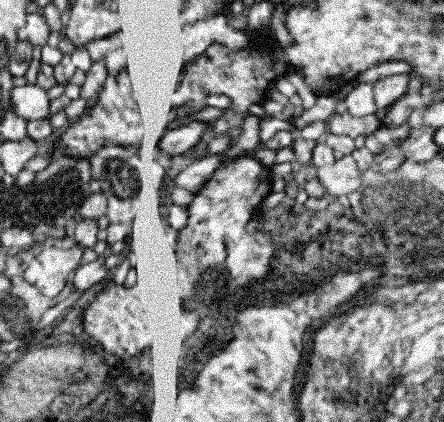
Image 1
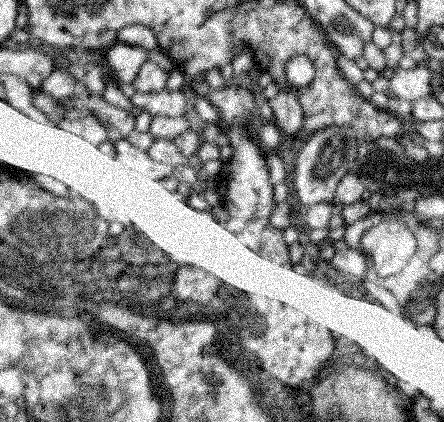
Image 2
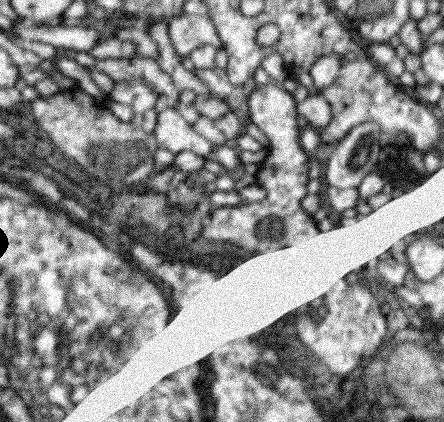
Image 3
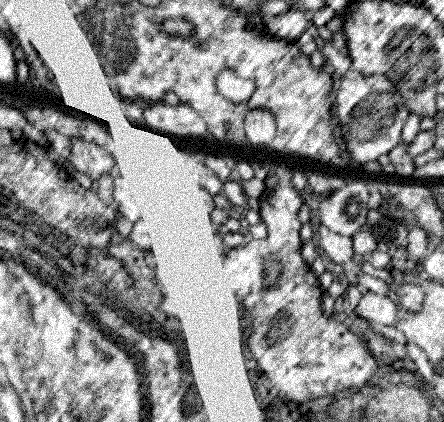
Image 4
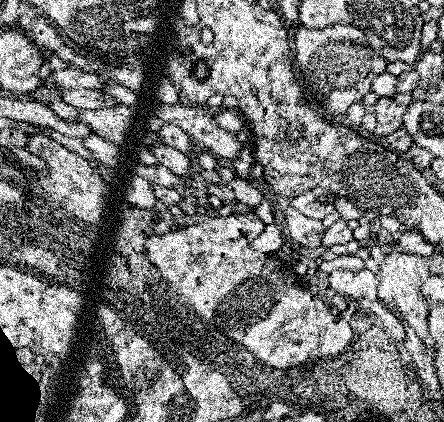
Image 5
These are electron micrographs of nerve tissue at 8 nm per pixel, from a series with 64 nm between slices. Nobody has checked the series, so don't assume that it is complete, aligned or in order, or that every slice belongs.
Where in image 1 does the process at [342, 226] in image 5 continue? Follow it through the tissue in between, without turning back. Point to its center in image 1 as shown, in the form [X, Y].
[94, 207]

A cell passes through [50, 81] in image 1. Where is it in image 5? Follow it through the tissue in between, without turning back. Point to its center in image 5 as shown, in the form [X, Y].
[407, 82]

